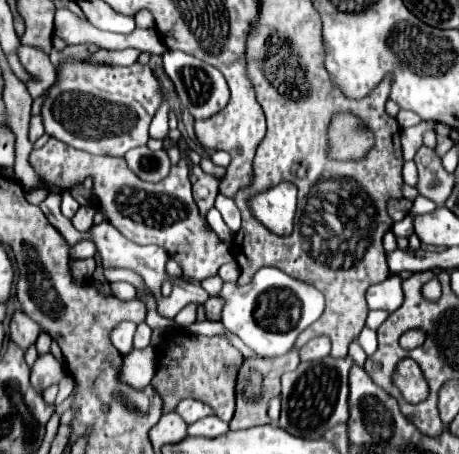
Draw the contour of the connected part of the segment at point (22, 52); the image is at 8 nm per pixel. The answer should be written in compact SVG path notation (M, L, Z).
M19 45L17 47L17 57L21 61L21 65L35 75L35 81L27 83L27 89L31 93L33 99L37 99L45 89L49 89L55 81L55 69L51 65L49 56L42 52L37 47L27 47L27 45Z

